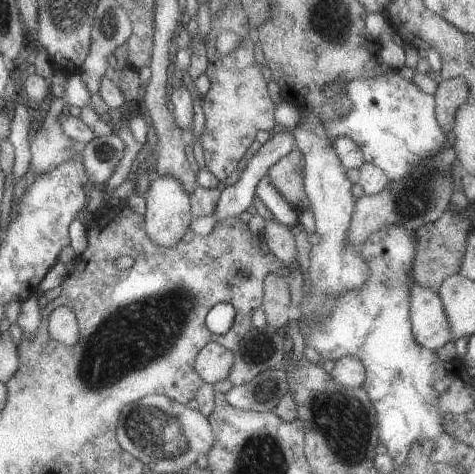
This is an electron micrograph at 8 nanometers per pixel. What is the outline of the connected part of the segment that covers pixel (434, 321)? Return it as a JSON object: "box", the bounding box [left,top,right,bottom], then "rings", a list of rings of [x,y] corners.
{"box":[410,279,450,350],"rings":[[[413,279],[410,287],[410,324],[415,341],[424,348],[436,350],[450,340],[450,327],[439,294],[417,285]]]}

